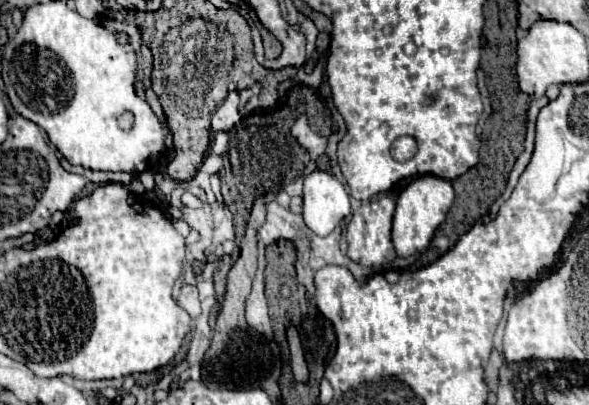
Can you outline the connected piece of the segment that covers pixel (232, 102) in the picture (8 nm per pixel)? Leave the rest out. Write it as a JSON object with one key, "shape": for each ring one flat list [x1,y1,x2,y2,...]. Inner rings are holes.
{"shape":[[231,91,223,105,213,113,211,117,211,127,213,131,229,131,233,125,241,121,239,113,240,97,237,91]]}

